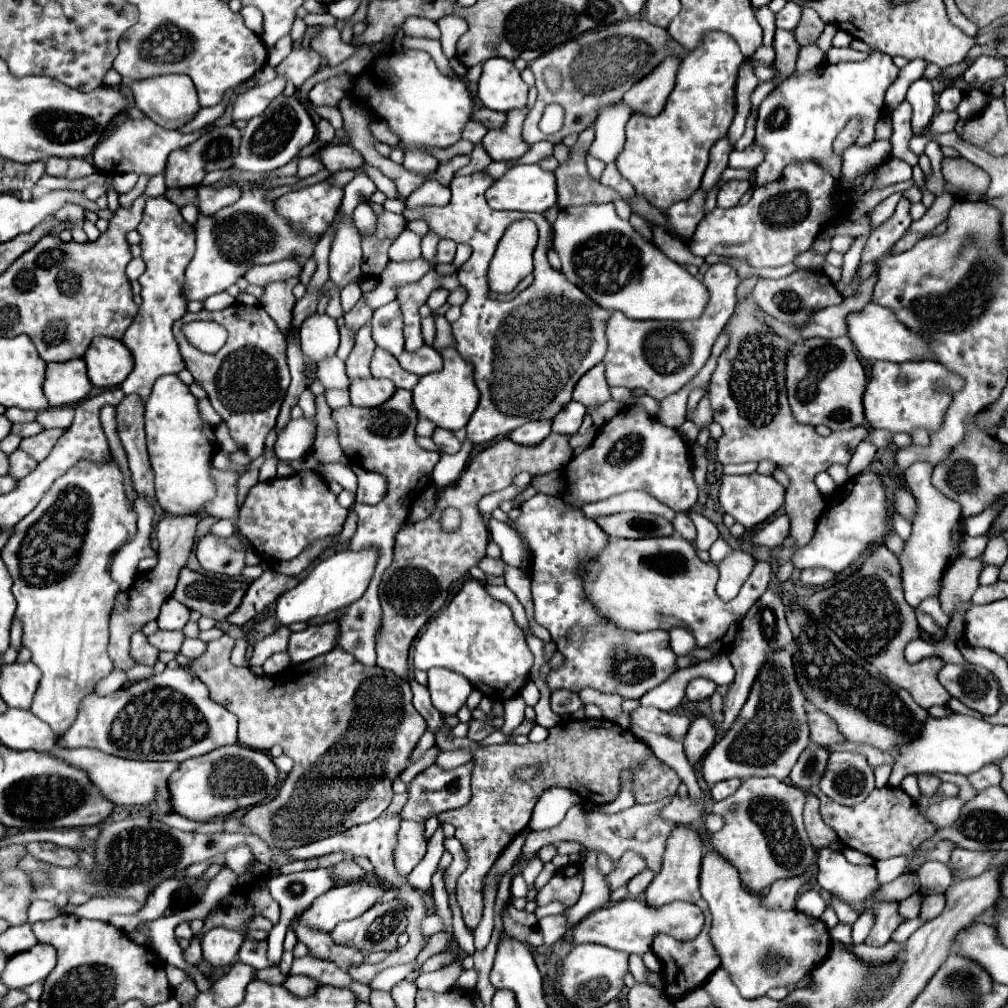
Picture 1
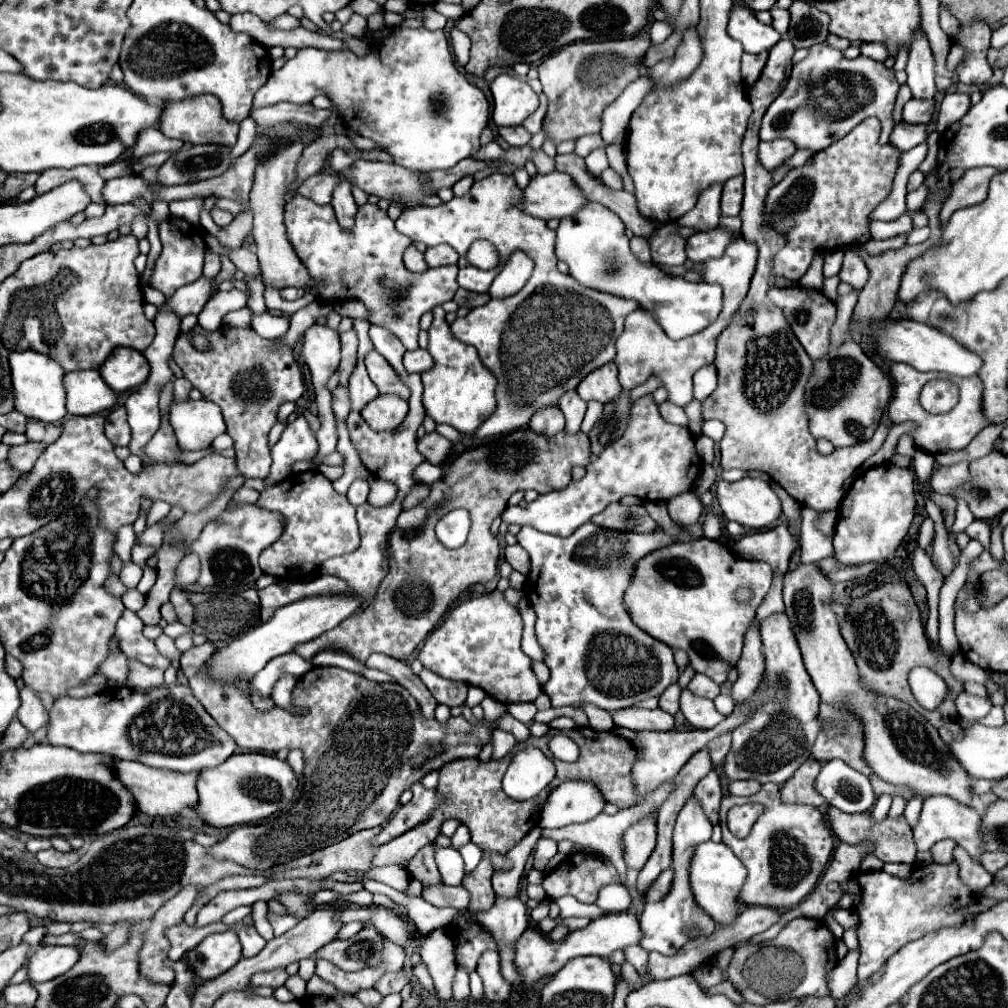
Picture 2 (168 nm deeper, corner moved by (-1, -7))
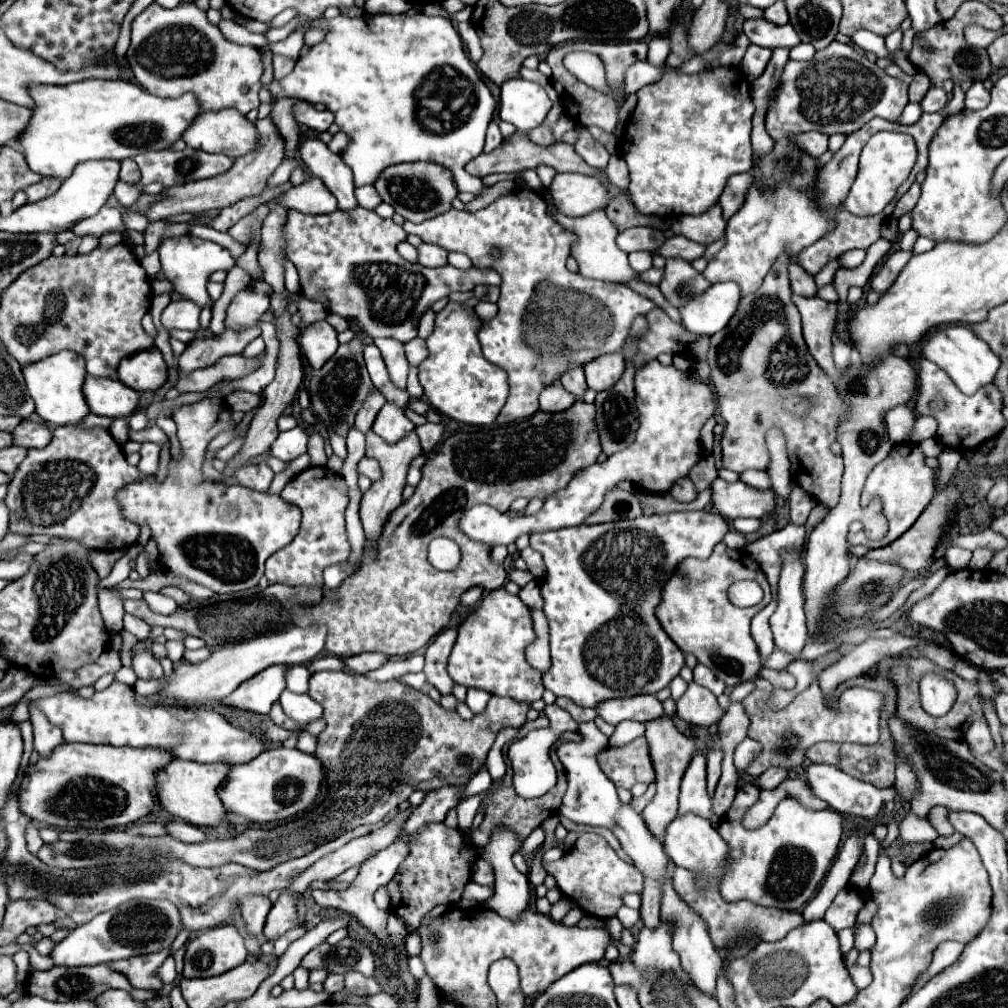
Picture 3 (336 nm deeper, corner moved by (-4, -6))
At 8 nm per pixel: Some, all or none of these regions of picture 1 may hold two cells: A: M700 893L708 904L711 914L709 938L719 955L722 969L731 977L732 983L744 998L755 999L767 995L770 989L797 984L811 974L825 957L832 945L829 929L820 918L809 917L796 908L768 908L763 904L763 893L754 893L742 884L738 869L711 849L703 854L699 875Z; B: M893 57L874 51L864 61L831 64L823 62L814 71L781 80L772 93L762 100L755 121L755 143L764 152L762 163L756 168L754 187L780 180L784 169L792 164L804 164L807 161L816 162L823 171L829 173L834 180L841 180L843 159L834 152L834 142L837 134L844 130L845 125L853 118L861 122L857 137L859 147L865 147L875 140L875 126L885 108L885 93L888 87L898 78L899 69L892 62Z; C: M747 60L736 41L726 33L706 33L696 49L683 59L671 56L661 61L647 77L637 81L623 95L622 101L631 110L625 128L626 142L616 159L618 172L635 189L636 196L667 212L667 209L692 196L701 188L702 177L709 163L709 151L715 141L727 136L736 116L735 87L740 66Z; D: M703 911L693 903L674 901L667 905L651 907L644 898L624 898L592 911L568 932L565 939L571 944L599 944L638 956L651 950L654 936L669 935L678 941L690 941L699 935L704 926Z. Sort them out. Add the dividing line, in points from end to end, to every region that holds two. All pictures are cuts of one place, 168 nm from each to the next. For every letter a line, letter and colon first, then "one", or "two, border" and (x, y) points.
A: one
B: one
C: two, border (681, 60), (676, 69), (675, 81), (662, 109), (651, 116), (642, 113), (631, 114)
D: one

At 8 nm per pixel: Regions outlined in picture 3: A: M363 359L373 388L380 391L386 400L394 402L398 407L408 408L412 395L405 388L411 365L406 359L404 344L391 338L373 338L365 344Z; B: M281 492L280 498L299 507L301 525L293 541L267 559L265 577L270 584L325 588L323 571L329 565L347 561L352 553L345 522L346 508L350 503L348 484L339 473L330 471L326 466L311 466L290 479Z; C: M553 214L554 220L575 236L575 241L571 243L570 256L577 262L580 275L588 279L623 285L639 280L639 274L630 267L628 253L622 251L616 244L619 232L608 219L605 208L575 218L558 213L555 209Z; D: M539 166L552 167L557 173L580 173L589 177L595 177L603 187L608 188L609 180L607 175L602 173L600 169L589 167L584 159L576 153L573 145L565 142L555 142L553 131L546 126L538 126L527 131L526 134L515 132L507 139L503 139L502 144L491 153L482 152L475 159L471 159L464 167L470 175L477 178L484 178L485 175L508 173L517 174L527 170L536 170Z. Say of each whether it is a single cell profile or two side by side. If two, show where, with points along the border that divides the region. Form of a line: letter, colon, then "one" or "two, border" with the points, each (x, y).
A: two, border (371, 340), (381, 354), (389, 378), (399, 388), (404, 388)
B: one
C: one
D: two, border (525, 135), (536, 144), (549, 145), (555, 143)

